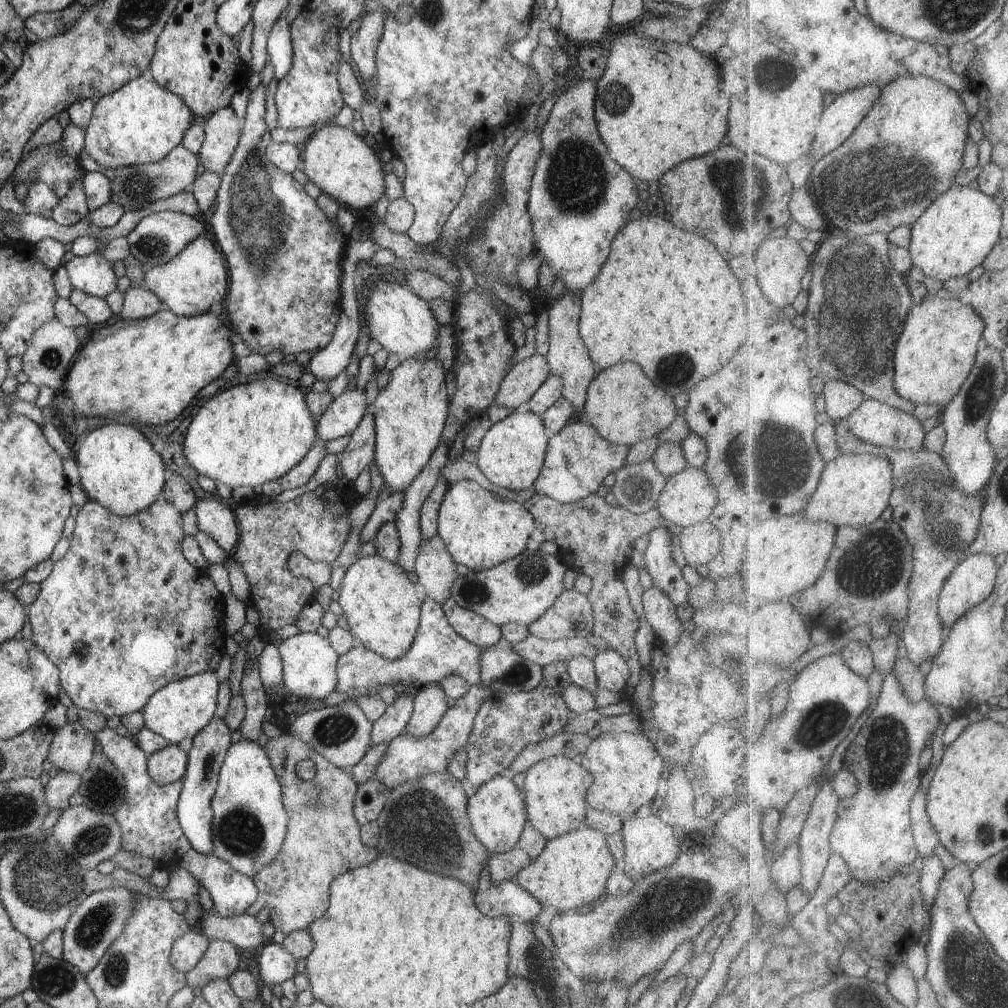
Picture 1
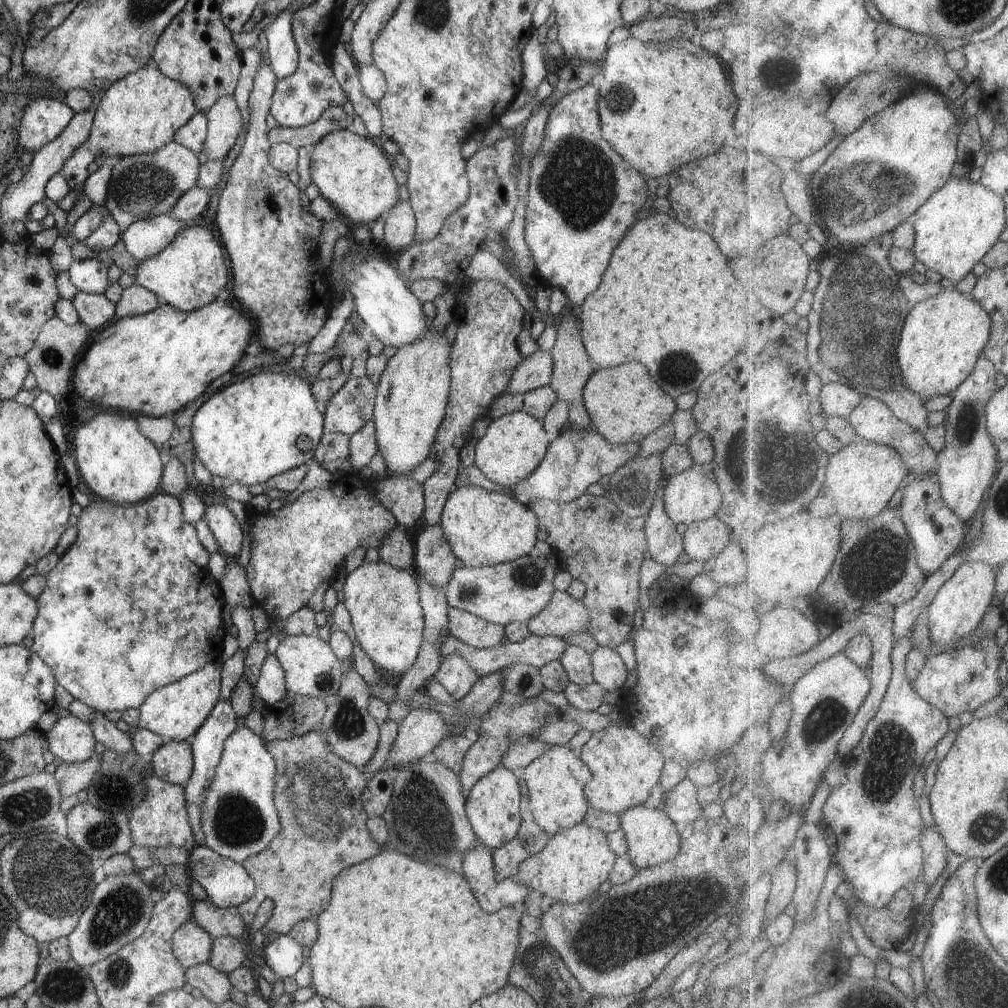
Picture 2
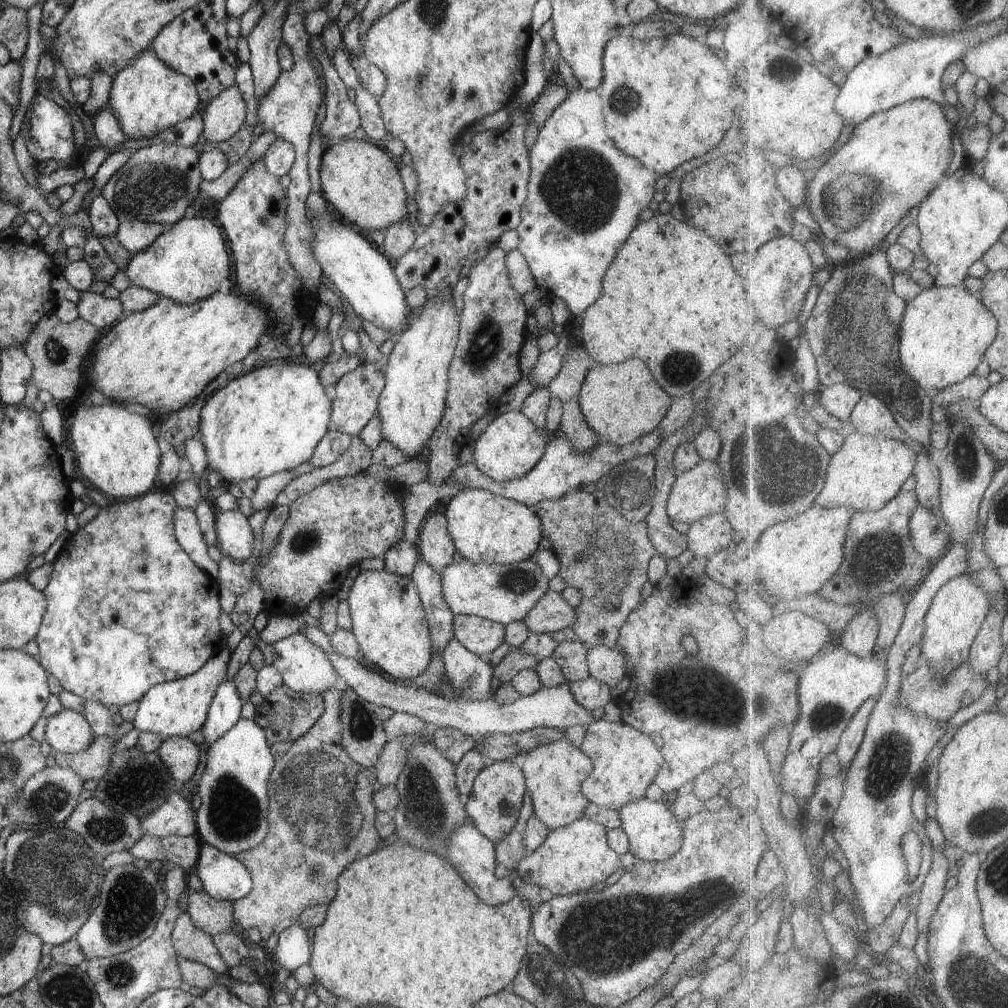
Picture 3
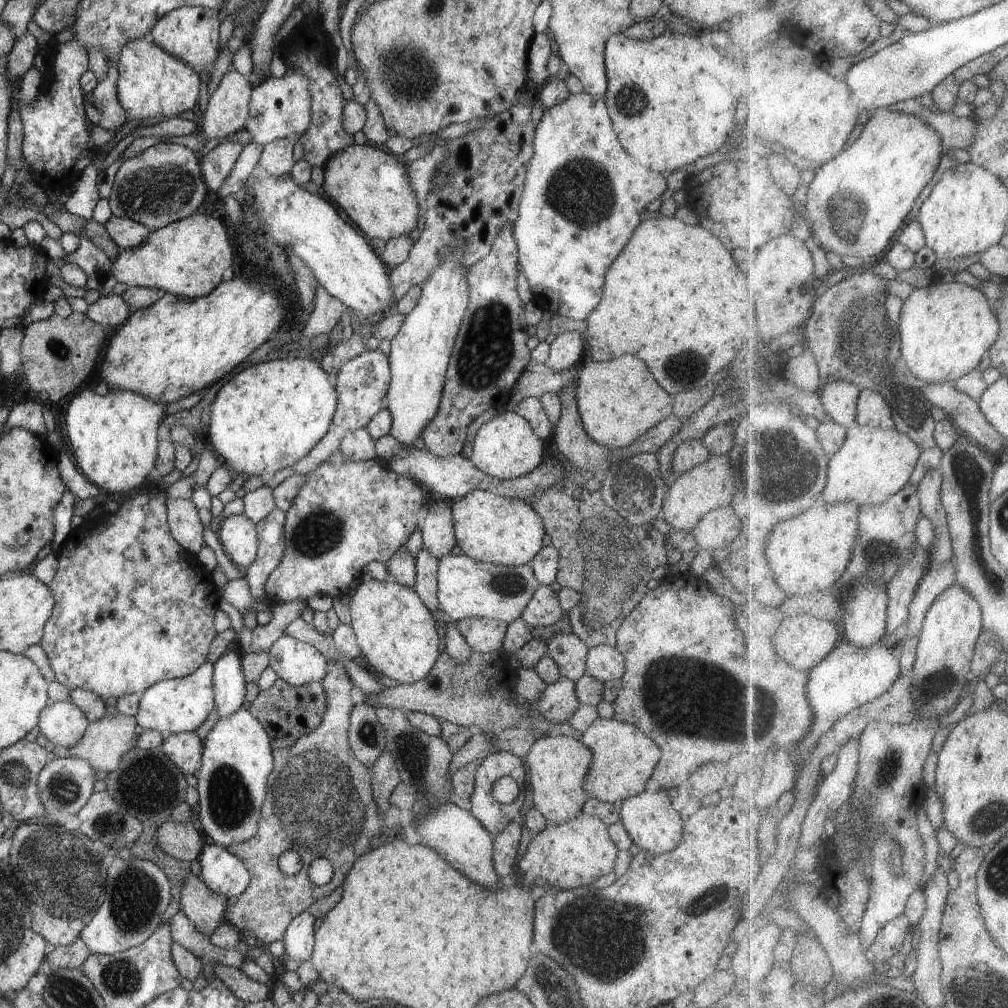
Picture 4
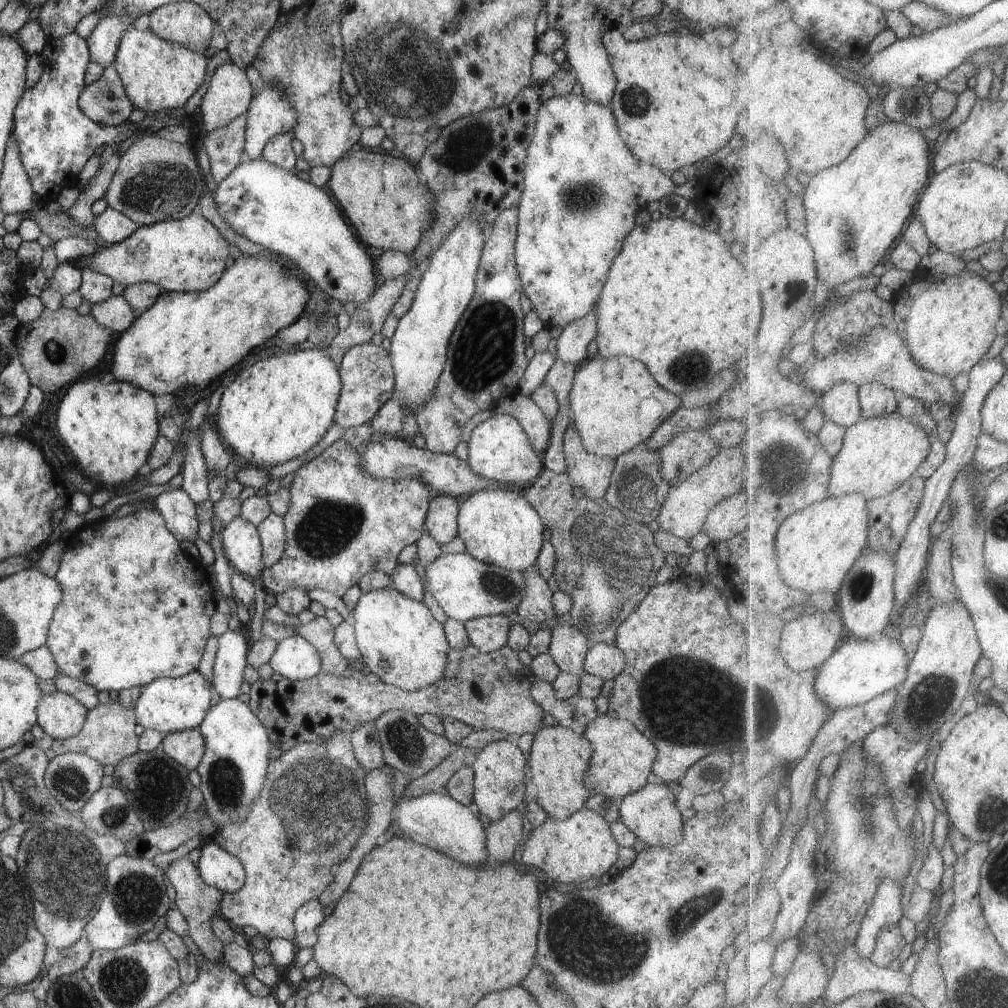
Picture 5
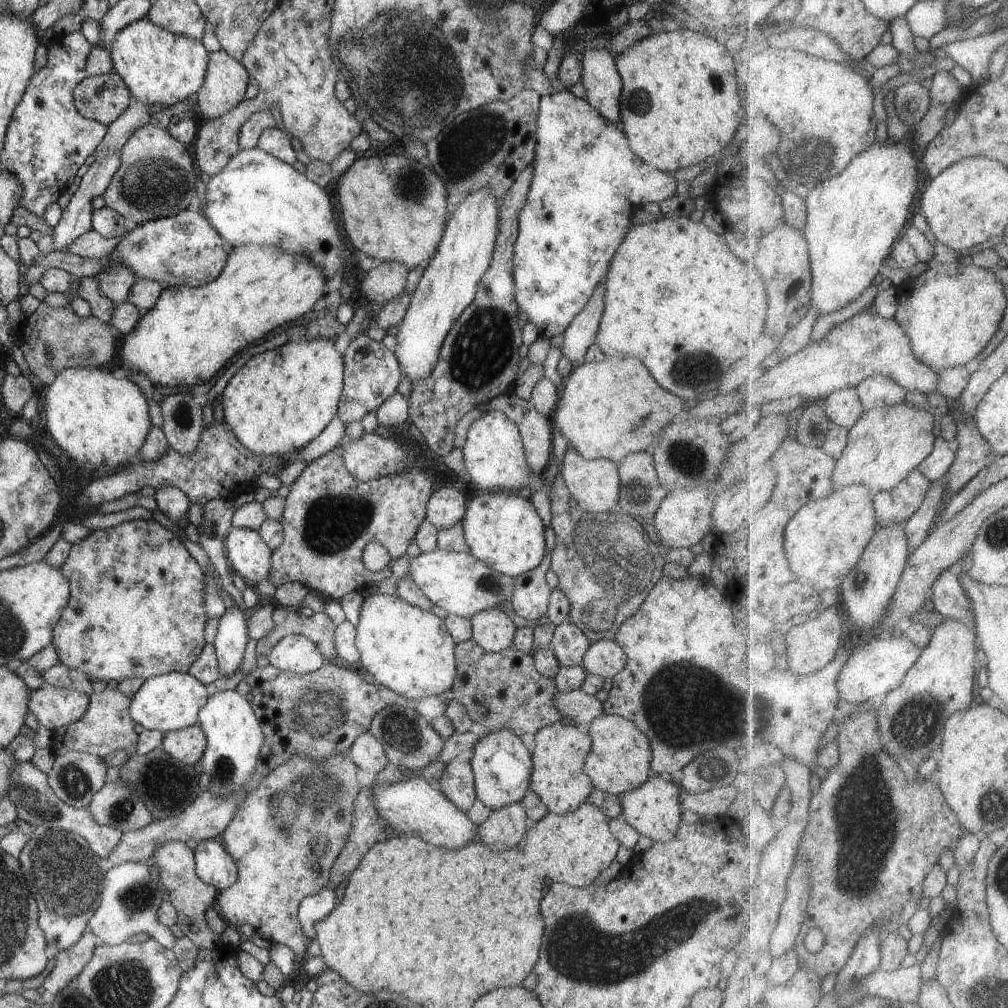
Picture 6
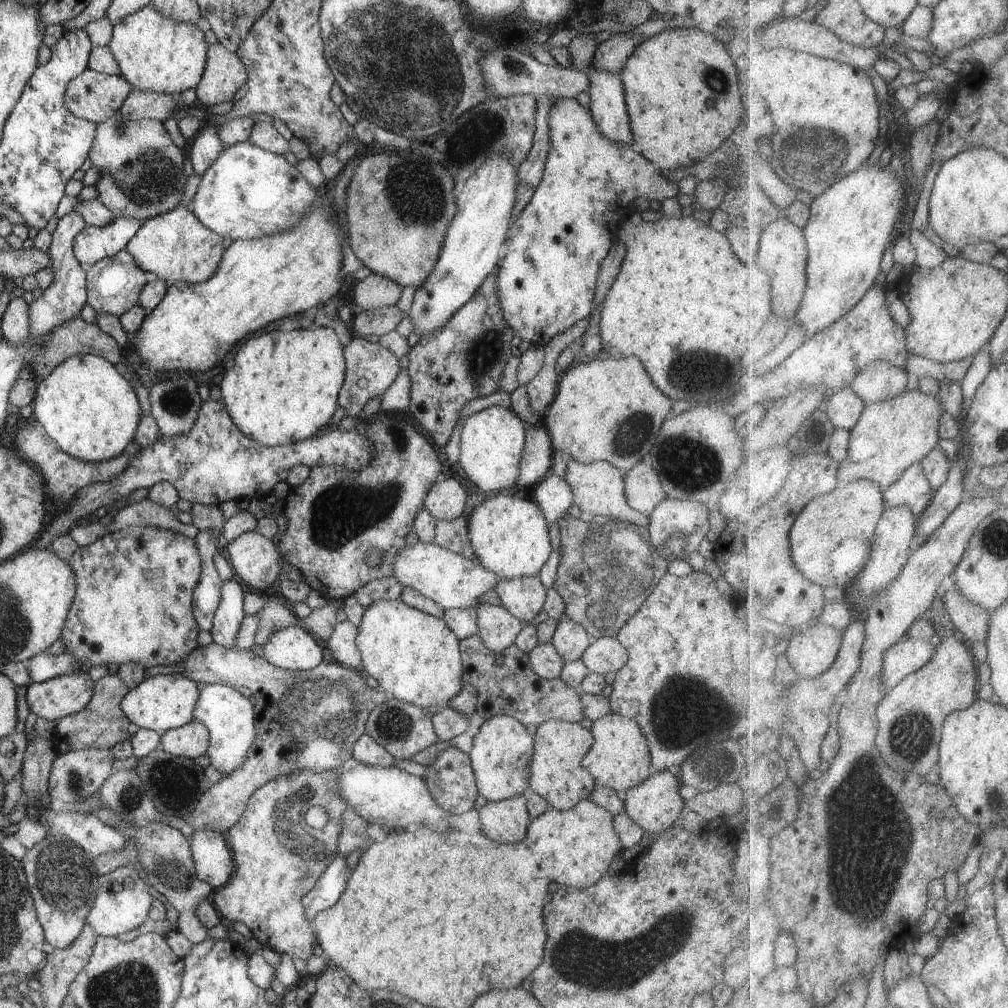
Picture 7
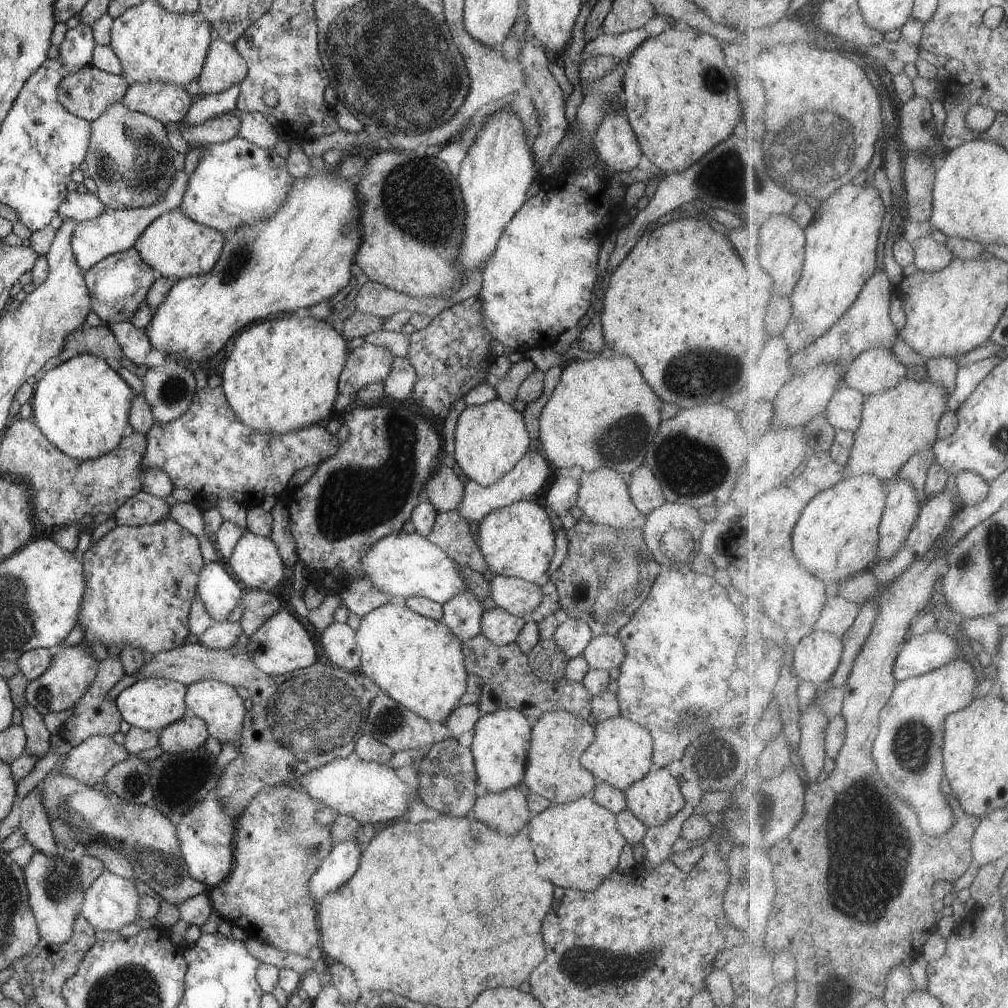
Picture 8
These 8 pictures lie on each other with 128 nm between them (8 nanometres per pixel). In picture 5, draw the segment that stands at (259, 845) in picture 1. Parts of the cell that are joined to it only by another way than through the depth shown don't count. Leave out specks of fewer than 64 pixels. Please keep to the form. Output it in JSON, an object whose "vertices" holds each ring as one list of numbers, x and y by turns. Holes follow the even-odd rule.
{"vertices":[[220,699,216,706,211,706,199,726,205,742,205,751,197,766,201,776,200,792,206,804,207,814,215,823,216,836,230,823,242,823,250,812,251,804,260,794,266,780,270,764,270,737,266,727,256,718,253,710,239,699]]}

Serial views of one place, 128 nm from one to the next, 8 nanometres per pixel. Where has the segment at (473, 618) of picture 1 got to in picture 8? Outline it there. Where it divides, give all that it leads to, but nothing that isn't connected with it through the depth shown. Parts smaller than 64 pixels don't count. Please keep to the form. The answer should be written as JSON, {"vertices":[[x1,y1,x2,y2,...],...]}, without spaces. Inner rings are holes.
{"vertices":[[503,608,485,609,481,616,480,632,490,642,504,646,515,642,526,623,525,618,514,616]]}

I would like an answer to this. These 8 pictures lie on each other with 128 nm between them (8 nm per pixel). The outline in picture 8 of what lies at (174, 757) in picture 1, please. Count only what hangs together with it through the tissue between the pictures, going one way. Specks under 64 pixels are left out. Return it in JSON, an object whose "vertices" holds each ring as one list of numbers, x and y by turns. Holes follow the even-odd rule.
{"vertices":[[191,712,158,733,160,748,173,755,204,747,209,736,206,722]]}

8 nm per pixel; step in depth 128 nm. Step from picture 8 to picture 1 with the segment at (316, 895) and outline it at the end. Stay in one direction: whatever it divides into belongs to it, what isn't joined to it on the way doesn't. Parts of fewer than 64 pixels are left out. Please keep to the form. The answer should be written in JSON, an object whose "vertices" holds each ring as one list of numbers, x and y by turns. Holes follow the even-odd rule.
{"vertices":[[271,940,265,943,265,947,258,950,258,968,260,984,266,984,270,988,275,984,282,984,290,980,296,974,296,962,293,954,282,945]]}

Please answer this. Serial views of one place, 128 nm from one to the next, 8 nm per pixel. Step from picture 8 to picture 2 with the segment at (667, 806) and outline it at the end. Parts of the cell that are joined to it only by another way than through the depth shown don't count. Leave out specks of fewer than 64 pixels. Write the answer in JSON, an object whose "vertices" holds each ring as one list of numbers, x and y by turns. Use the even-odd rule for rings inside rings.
{"vertices":[[644,805,629,808,621,814,620,826,627,840,626,856,637,869,647,869,678,856,681,838,664,810,649,809]]}

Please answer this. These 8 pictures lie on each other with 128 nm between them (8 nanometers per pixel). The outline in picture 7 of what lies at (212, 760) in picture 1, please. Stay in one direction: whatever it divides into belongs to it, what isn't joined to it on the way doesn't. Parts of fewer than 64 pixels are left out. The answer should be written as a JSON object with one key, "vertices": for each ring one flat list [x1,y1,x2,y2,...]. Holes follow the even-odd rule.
{"vertices":[[231,579,221,584,221,603,213,618,211,635,213,642,225,649,234,649,244,611,244,590,240,583]]}

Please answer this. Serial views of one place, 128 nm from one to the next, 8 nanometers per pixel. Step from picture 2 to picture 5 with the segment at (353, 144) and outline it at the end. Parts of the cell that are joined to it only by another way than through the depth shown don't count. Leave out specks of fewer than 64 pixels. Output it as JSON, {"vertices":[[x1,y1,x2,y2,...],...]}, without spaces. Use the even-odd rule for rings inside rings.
{"vertices":[[363,148,348,151,331,166,326,186,338,200,362,244,409,254,418,245,422,233,430,231,435,207,435,196,421,182,417,172,416,164,405,158]]}

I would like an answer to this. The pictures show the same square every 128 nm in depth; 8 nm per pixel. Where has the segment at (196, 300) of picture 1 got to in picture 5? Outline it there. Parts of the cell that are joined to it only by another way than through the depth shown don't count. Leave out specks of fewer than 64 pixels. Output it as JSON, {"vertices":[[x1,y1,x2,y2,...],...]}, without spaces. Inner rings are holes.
{"vertices":[[199,211,183,219,142,225,126,240,108,245,84,260,72,261,77,267,88,265,120,284,154,283,163,291,199,293,208,290,224,274,226,259,235,250,216,226]]}

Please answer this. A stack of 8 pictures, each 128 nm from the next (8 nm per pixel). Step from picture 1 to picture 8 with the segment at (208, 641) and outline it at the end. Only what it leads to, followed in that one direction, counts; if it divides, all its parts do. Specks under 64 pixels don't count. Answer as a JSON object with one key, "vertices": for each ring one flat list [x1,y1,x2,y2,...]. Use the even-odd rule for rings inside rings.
{"vertices":[[170,518,159,523,142,525,141,527,117,526,100,538,98,542,91,544,89,549,80,555,80,560,82,560,83,574,86,581,86,590,78,609,76,622,84,631,82,646,87,646,87,643,104,644,107,650,110,646,118,646,120,650,123,650,125,647,135,647,136,649,142,649,147,655,153,656,156,653,169,651,187,643,186,638,191,633,188,628,189,608,191,607,193,598,197,595,199,574,201,568,205,565,203,556,201,555,199,540,193,534,190,534,189,530,182,528,177,522,174,522,174,519]]}

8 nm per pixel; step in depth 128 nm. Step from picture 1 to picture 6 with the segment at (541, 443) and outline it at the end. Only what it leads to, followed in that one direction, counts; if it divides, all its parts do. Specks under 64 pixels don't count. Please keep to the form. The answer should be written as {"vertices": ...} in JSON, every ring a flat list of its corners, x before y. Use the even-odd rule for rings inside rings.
{"vertices":[[500,411,484,413,469,427,462,450,467,487,482,489,484,492,491,491,494,487,509,492,531,488,534,493,543,491,546,487,546,481,527,463,518,427]]}

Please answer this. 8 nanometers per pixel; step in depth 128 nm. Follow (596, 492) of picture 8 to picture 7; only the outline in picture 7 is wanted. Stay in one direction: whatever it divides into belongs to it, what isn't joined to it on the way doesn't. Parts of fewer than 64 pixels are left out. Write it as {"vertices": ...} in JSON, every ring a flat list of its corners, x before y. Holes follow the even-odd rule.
{"vertices":[[569,458,562,477,570,485,573,492,573,503,587,517,612,516,615,522,630,523,638,528,647,527,650,523,647,515,630,508,625,495,623,476,625,473,606,461,594,461,584,464]]}

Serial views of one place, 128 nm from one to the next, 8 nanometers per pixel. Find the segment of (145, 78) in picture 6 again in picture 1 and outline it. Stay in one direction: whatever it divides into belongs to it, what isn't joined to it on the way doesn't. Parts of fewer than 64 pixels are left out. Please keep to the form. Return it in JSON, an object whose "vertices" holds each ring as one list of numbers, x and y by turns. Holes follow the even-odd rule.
{"vertices":[[140,75,117,91,95,101,93,115,85,130,85,149,83,152,87,153,100,166,112,170,158,162,173,148,181,144,184,133,194,121,193,118,192,111,178,95,172,94,154,82,154,79,146,80],[81,170,81,176,70,187,68,194,59,199,58,206,49,212,50,219,54,219,59,225,72,226,87,216,88,208,84,189,81,187,81,178,85,170]]}

